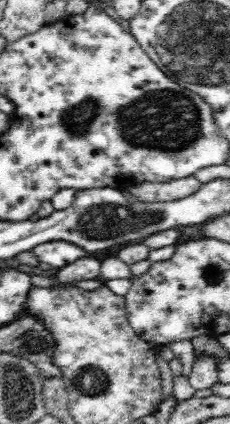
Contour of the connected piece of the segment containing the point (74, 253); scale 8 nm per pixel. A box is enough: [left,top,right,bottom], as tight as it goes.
[33,240,90,269]

